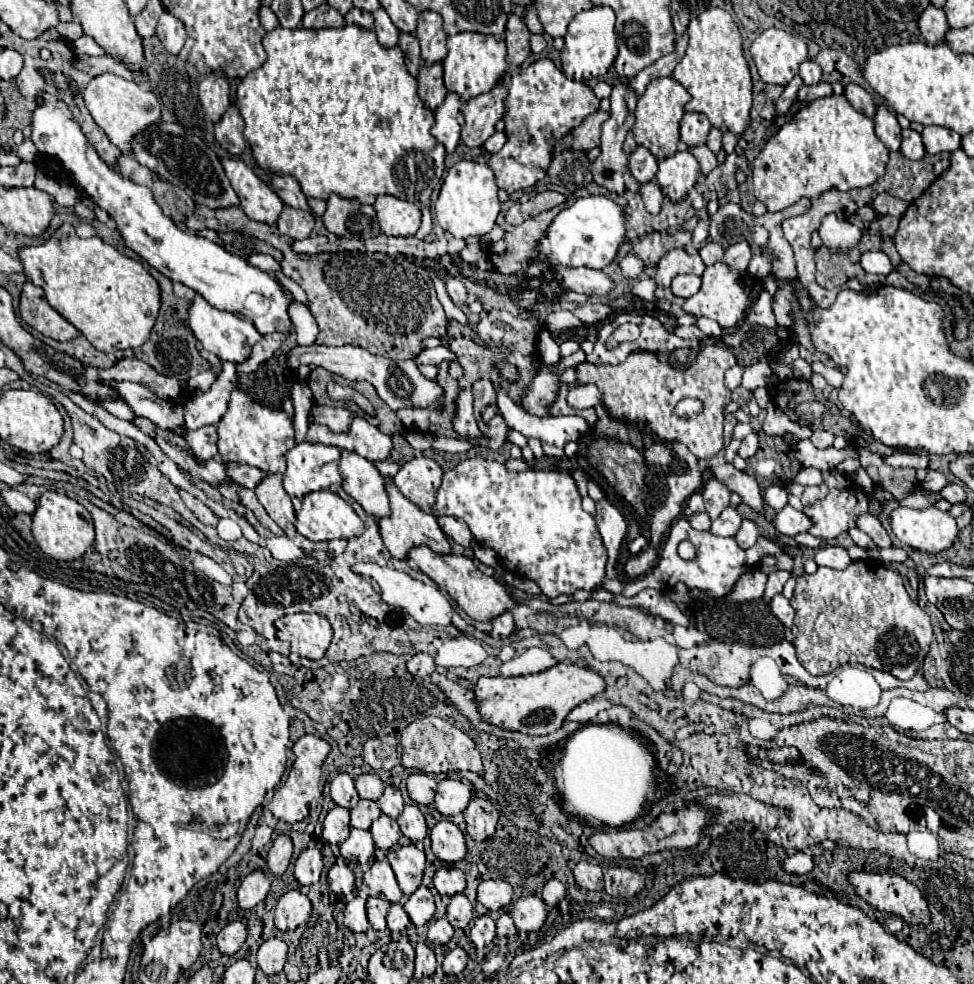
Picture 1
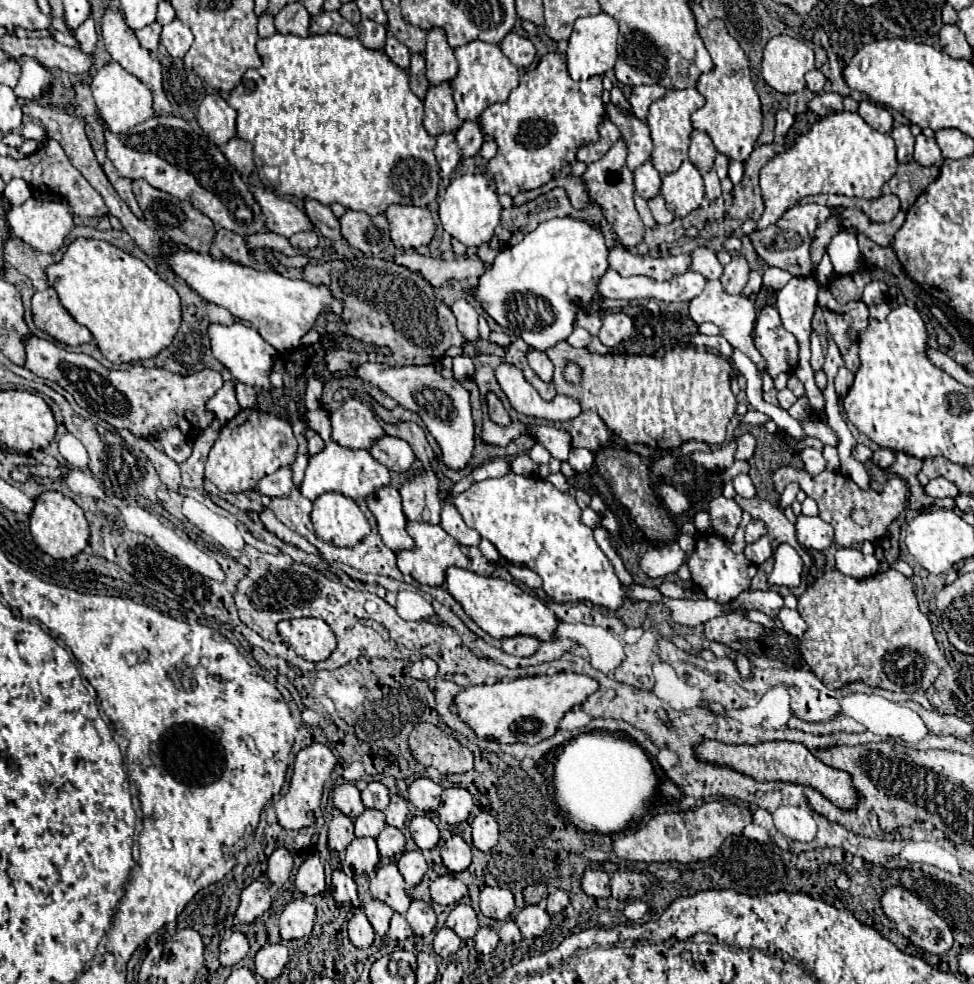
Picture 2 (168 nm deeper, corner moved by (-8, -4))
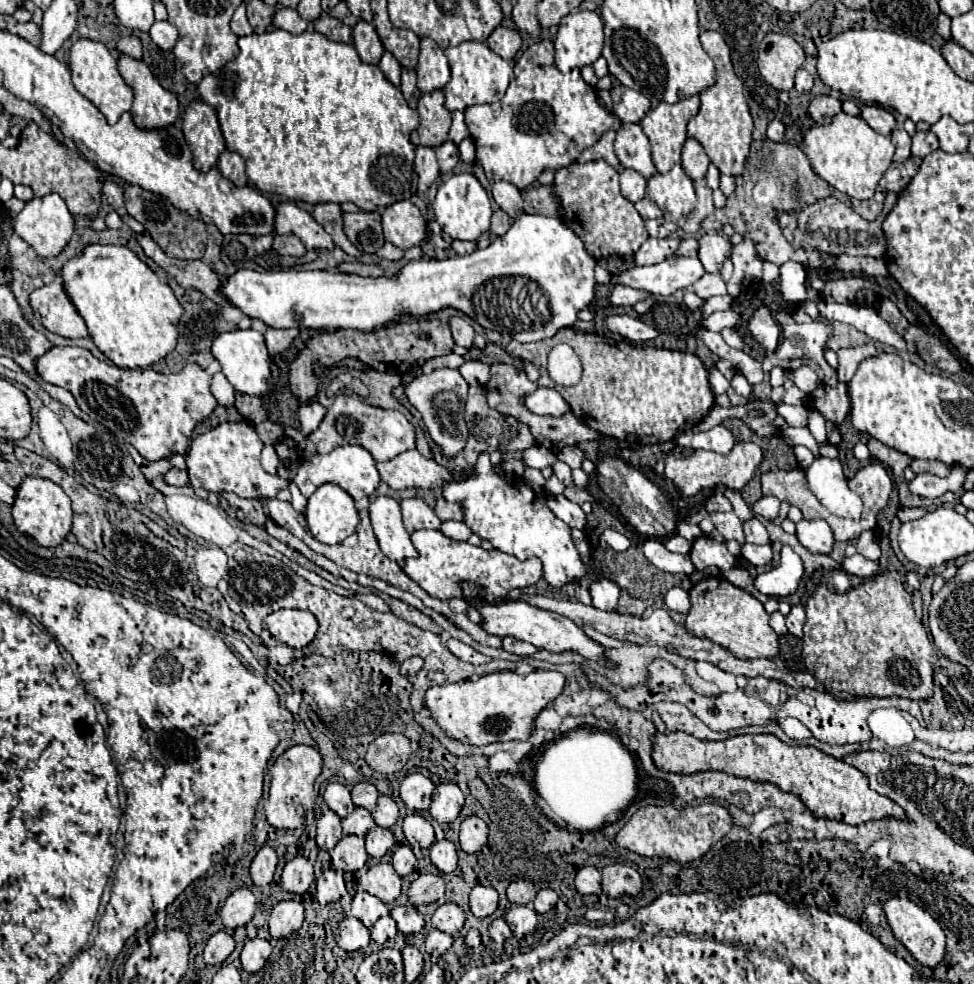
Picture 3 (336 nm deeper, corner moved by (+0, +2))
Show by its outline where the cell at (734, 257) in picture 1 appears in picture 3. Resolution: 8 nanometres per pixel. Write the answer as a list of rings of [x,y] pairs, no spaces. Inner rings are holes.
[[[705,274],[695,284],[691,284],[687,290],[689,292],[695,292],[703,300],[707,300],[711,296],[727,294],[727,288],[725,288],[725,282],[723,282],[721,274]]]

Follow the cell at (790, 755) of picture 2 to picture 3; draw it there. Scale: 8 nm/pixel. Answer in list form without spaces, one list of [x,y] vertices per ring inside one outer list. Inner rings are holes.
[[[683,732],[655,734],[653,740],[653,764],[659,770],[675,774],[695,774],[705,770],[725,772],[737,778],[749,778],[755,782],[775,784],[783,792],[791,792],[801,798],[807,810],[817,818],[839,820],[851,826],[881,820],[881,818],[899,818],[907,820],[905,810],[889,800],[887,796],[871,790],[867,776],[845,760],[833,758],[815,746],[789,746],[771,734],[745,734],[727,738],[723,742],[697,740]]]

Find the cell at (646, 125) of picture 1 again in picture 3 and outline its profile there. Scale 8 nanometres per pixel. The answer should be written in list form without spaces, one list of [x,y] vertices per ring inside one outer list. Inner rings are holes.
[[[691,96],[685,100],[679,100],[677,104],[667,104],[661,102],[655,110],[647,112],[645,118],[641,120],[641,128],[645,132],[645,136],[649,138],[649,144],[653,148],[653,164],[657,168],[657,172],[665,174],[669,172],[681,158],[681,148],[687,140],[687,122],[699,112],[699,96]]]

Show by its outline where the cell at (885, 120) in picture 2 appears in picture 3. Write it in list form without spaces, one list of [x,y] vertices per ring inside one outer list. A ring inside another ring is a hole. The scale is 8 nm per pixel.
[[[863,106],[861,108],[861,118],[879,134],[883,136],[891,136],[893,128],[895,128],[895,118],[891,112],[887,112],[881,106]]]

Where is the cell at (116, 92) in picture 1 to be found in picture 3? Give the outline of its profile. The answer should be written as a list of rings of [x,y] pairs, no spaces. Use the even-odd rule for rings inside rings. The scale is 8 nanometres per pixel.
[[[79,38],[69,50],[69,68],[71,68],[73,86],[103,112],[107,122],[117,122],[123,112],[131,110],[131,104],[133,104],[131,88],[123,82],[117,70],[117,60],[107,50],[105,44],[89,38]]]

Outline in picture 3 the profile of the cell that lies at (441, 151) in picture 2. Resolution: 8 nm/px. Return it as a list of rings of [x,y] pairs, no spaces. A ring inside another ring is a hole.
[[[419,146],[415,150],[415,172],[419,176],[417,190],[421,194],[439,178],[439,166],[437,166],[437,158],[435,158],[435,148]]]

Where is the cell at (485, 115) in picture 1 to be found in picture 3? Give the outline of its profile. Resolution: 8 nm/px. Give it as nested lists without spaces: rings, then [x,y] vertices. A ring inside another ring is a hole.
[[[449,140],[449,142],[445,142],[443,146],[439,146],[435,152],[437,152],[437,162],[439,162],[441,174],[449,174],[449,172],[455,168],[455,164],[459,162],[457,146]]]

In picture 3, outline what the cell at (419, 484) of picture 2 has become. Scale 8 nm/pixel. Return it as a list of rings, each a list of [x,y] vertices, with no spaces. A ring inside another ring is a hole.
[[[421,498],[403,500],[401,502],[401,512],[403,512],[403,524],[405,524],[409,534],[413,534],[417,530],[423,530],[423,528],[439,530],[439,526],[441,526],[441,520],[433,512],[433,508],[429,508],[425,504],[425,500],[421,500]]]

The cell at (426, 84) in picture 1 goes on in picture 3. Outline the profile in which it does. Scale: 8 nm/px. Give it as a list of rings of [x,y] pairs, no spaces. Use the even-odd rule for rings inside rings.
[[[435,90],[431,94],[423,94],[419,98],[419,128],[410,135],[410,140],[415,146],[431,146],[437,148],[445,144],[449,138],[451,128],[451,112],[443,106],[445,98],[441,90]]]

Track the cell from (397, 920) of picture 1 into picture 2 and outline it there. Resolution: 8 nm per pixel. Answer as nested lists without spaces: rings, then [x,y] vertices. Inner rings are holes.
[[[395,912],[393,918],[391,918],[391,926],[389,926],[387,938],[393,938],[393,940],[397,940],[397,942],[403,942],[403,940],[409,938],[411,934],[413,934],[413,930],[411,930],[411,926],[407,924],[405,916],[399,914],[399,912]]]

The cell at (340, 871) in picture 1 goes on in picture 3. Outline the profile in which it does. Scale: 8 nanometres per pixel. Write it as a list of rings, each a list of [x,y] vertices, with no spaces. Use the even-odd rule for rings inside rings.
[[[333,868],[323,870],[323,874],[317,878],[317,892],[315,892],[319,904],[329,904],[342,899],[344,892],[347,892],[343,874],[344,872]]]

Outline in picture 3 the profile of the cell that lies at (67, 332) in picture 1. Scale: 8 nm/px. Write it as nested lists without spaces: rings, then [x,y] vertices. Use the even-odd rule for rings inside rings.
[[[55,280],[31,292],[31,308],[35,318],[51,332],[63,338],[85,338],[89,336],[85,320],[79,316],[75,304],[65,292],[63,280]]]

